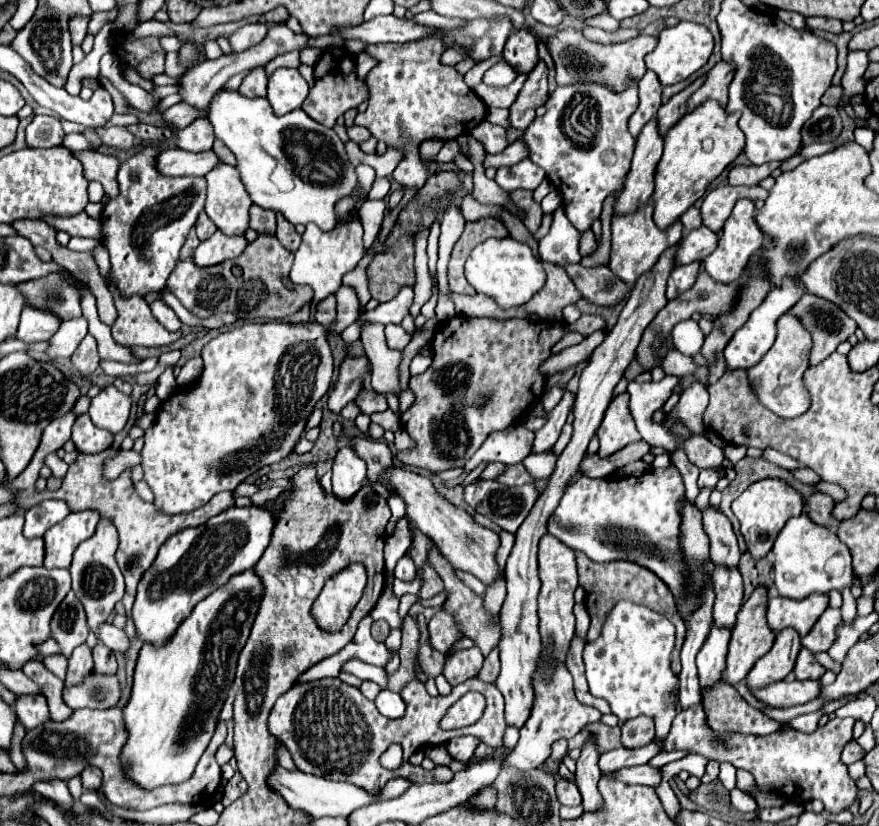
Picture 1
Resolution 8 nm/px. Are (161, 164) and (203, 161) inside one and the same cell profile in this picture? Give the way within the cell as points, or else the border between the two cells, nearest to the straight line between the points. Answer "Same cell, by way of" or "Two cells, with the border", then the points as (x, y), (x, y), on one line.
Same cell, by way of (177, 155)

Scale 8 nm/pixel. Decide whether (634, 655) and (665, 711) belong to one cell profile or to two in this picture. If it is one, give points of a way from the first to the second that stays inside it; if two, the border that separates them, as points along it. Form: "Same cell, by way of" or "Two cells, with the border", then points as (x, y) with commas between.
Same cell, by way of (640, 679)

